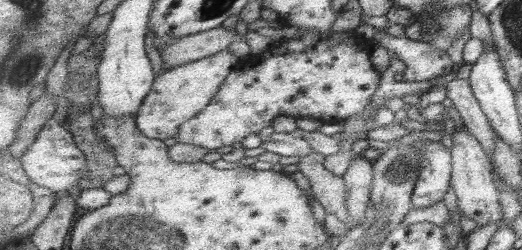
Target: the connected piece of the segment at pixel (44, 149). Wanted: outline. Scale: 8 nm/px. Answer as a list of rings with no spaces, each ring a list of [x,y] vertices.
[[[50,119],[44,125],[37,141],[28,149],[25,157],[21,159],[21,163],[32,182],[48,188],[53,193],[67,192],[74,185],[79,186],[83,171],[88,169],[86,154],[78,148],[76,138],[58,119]]]

